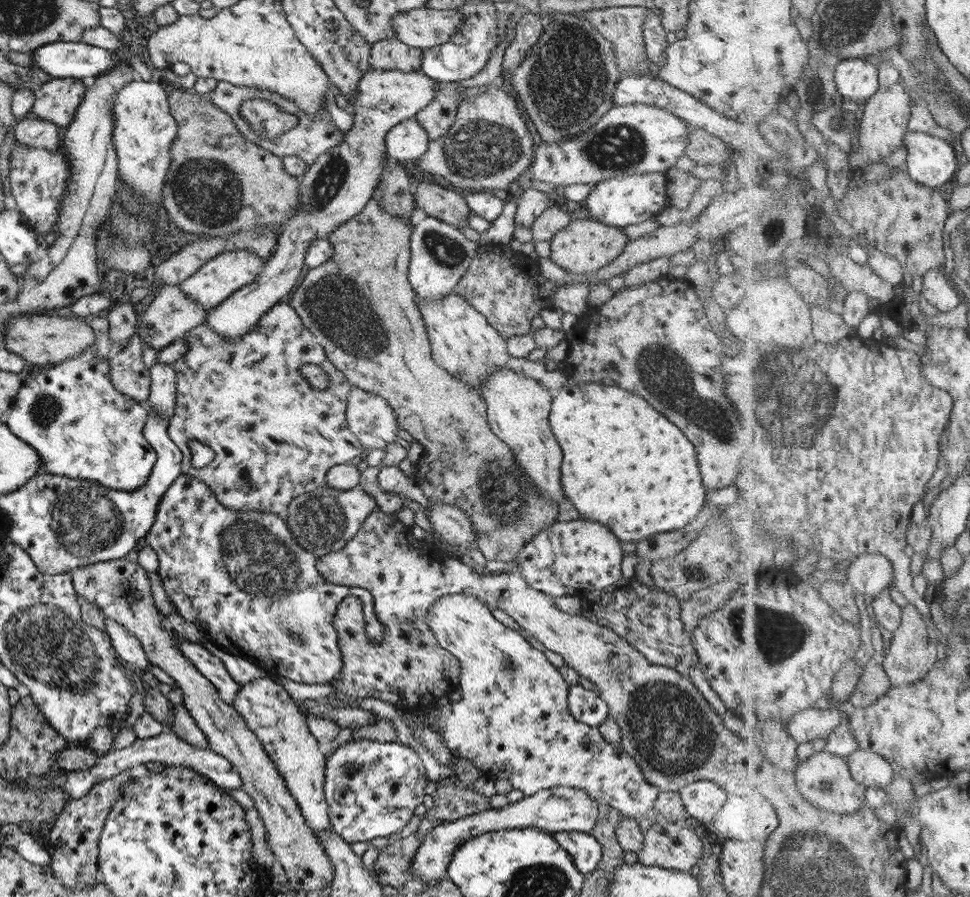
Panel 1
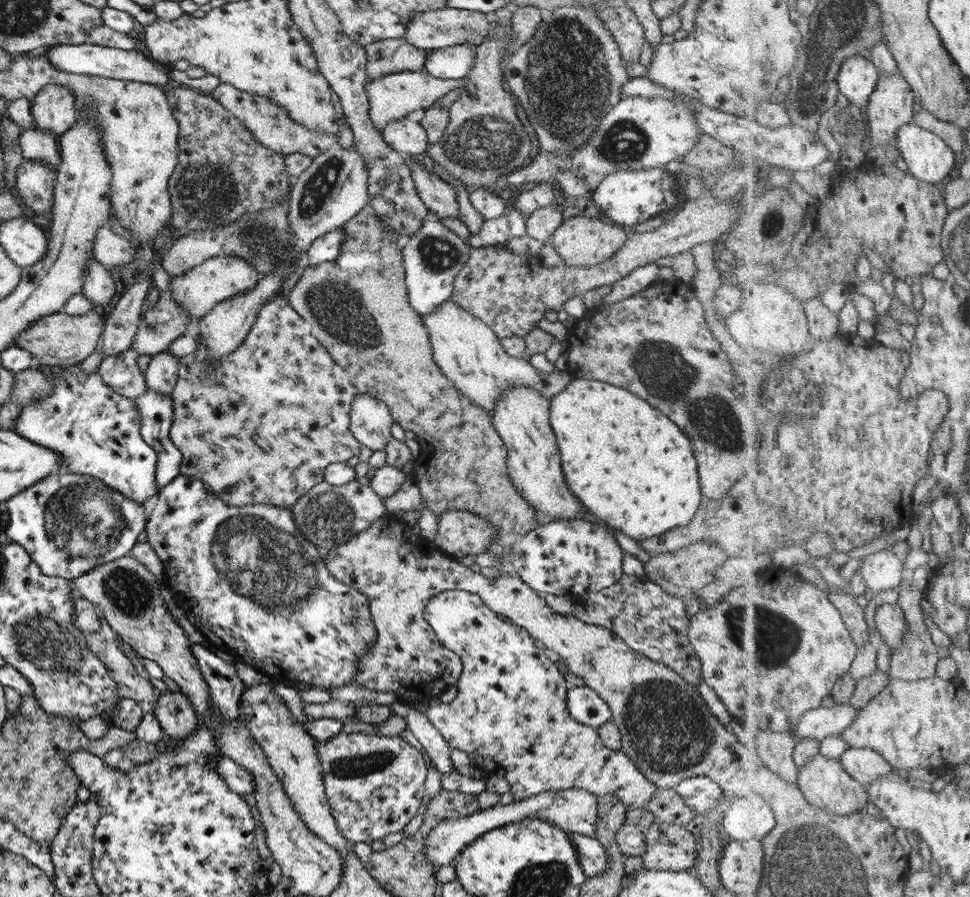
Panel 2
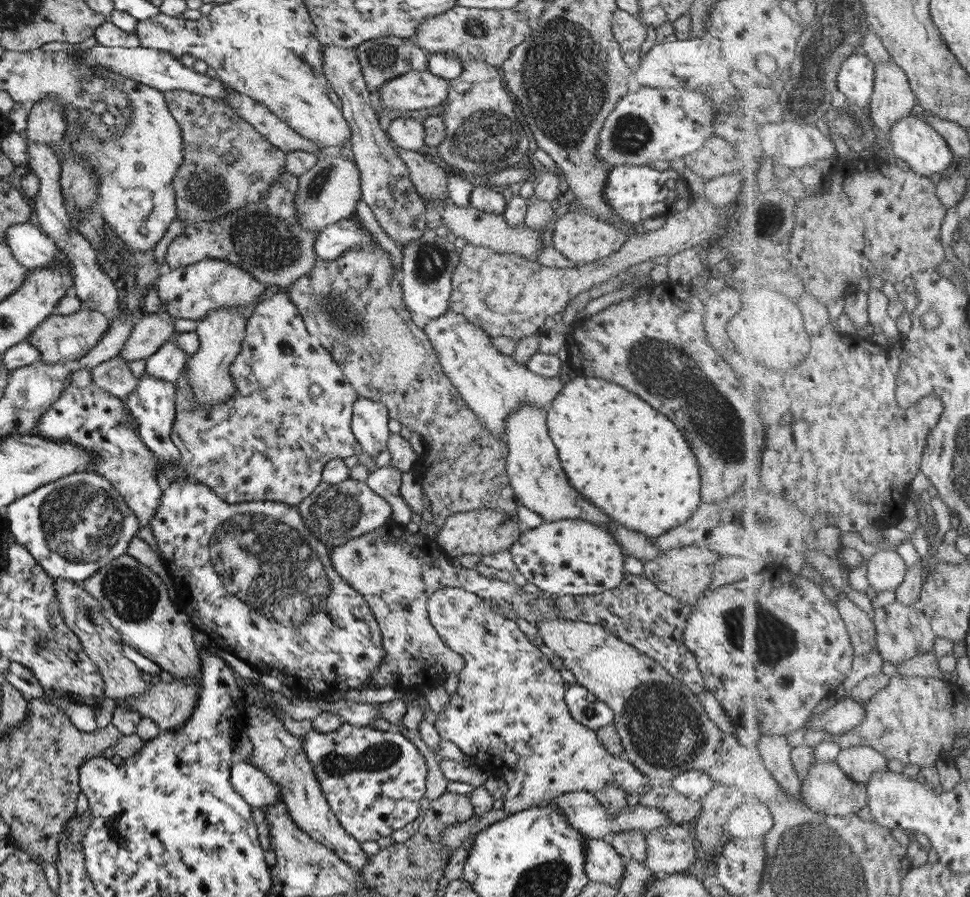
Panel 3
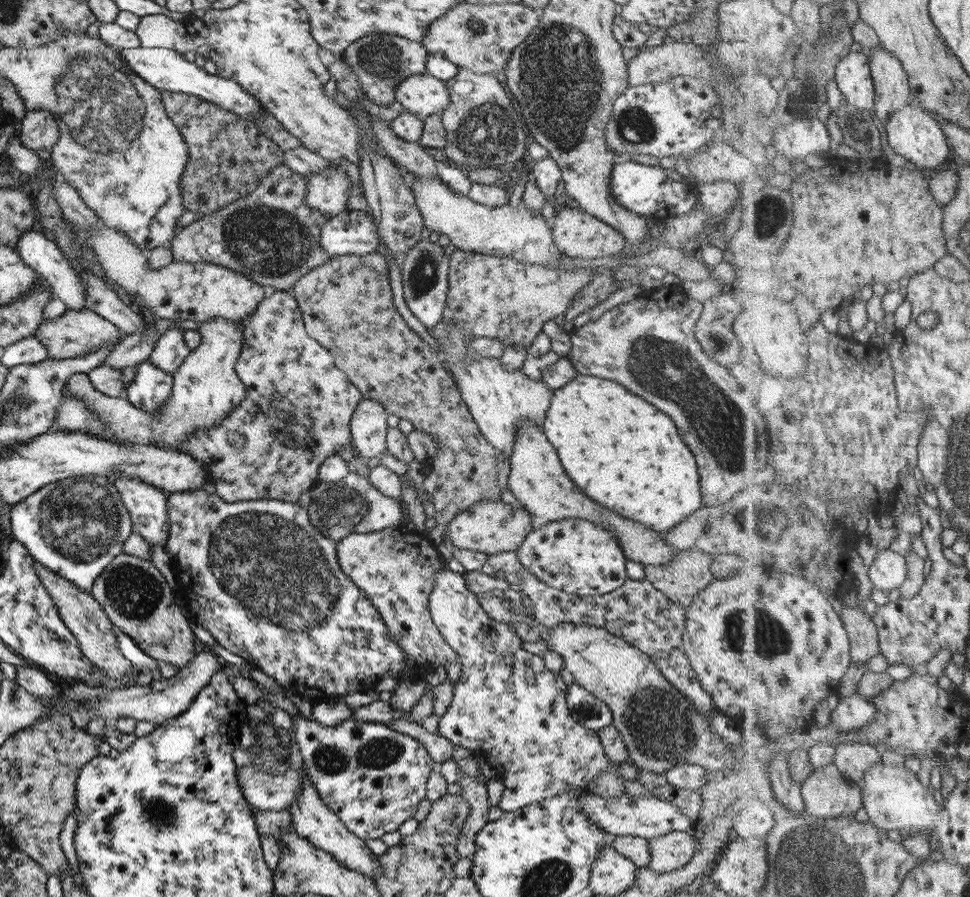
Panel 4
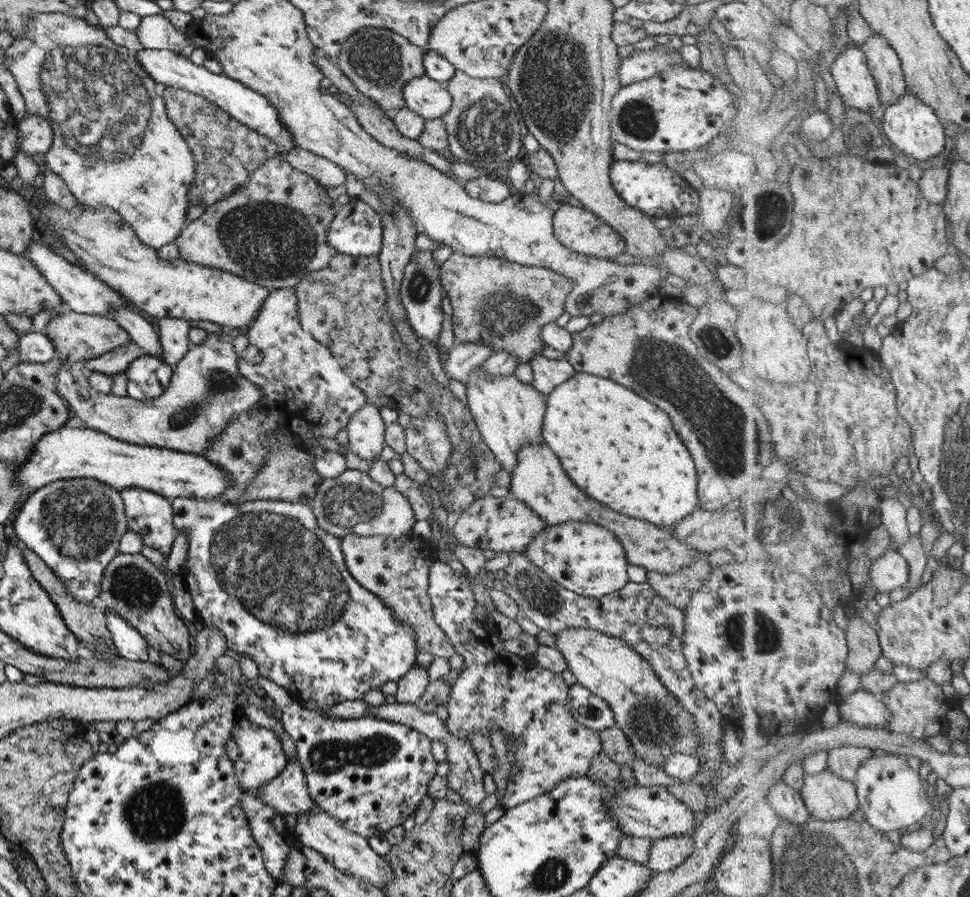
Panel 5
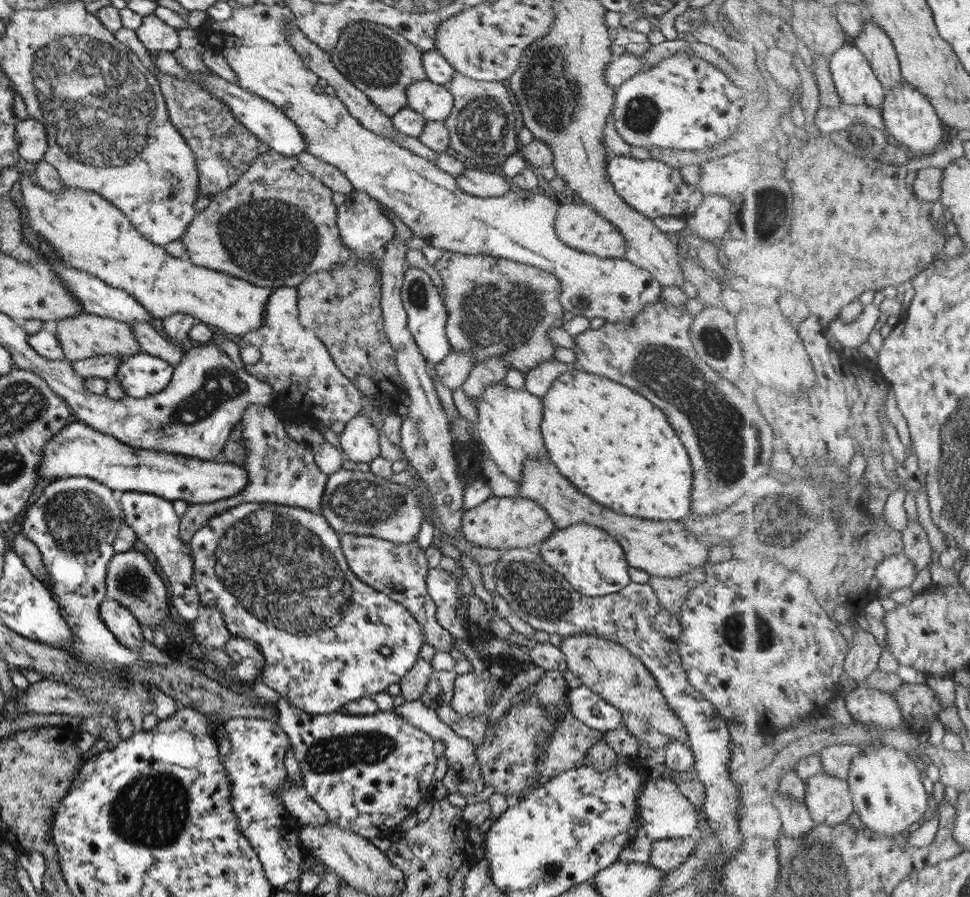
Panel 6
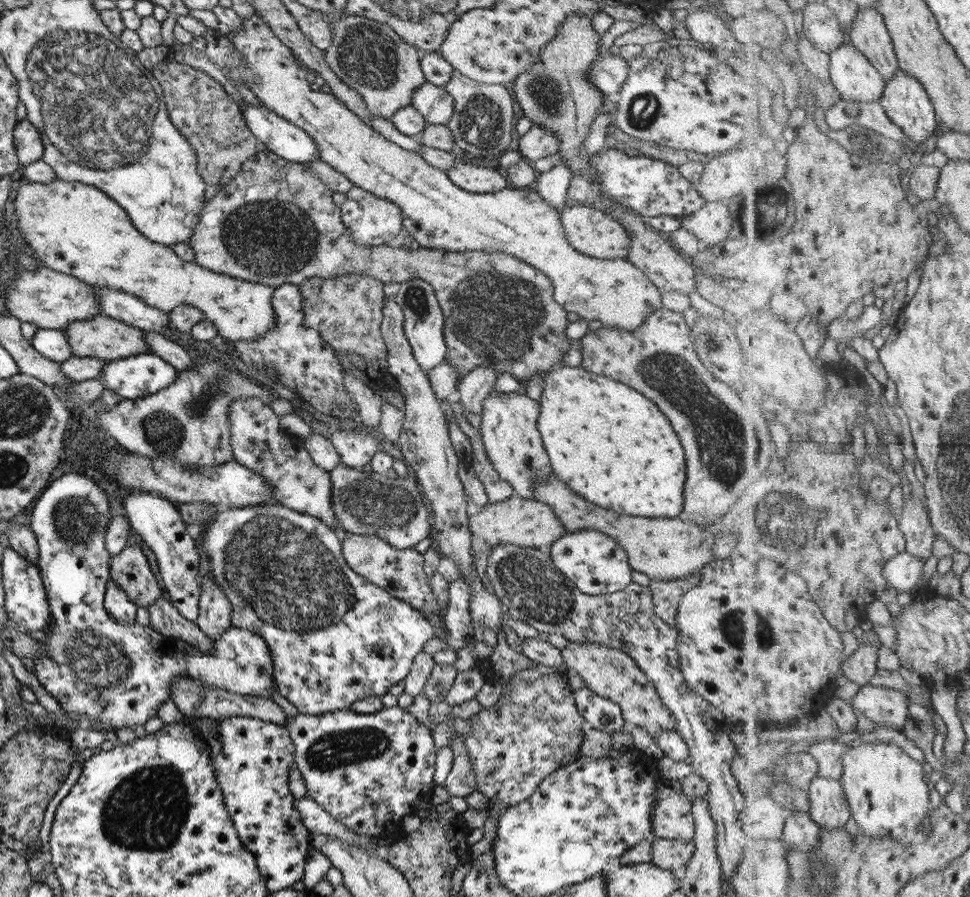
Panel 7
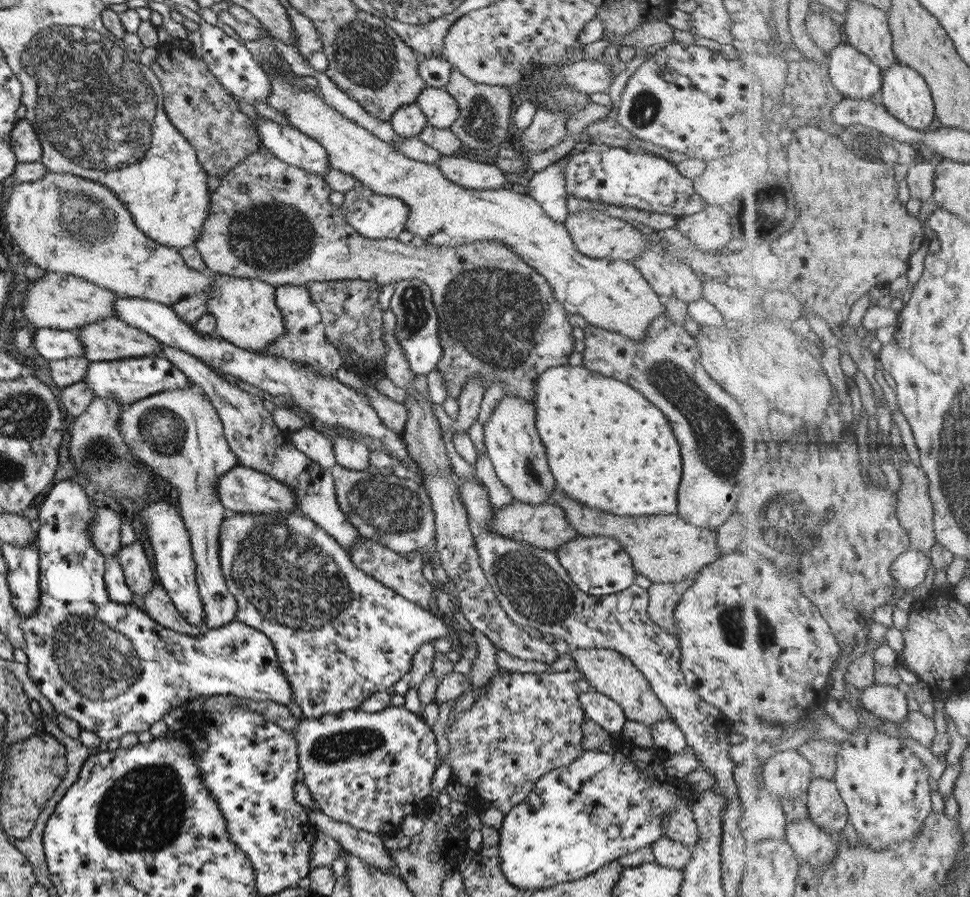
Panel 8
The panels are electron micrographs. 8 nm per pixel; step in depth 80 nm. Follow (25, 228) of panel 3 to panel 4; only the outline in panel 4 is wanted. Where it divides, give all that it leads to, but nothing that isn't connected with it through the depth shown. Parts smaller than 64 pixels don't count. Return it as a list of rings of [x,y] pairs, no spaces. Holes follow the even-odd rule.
[[[29,229],[18,236],[14,250],[31,270],[50,284],[53,298],[62,300],[67,309],[81,310],[84,308],[84,286],[78,274],[70,267],[69,261],[53,242],[47,240],[41,233]]]

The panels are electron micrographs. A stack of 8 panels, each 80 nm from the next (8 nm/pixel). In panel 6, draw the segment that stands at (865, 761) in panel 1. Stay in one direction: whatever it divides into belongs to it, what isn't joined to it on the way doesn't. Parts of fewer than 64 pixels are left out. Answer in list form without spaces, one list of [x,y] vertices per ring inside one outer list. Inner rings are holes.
[[[851,744],[829,745],[818,752],[824,764],[824,772],[840,779],[850,775],[852,760],[859,756],[863,747]]]

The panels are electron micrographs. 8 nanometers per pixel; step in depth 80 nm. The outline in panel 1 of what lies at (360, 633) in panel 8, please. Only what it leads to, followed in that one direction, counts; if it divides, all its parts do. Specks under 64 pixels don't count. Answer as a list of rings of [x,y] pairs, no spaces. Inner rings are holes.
[[[187,474],[178,476],[172,485],[162,494],[158,502],[153,524],[144,536],[145,544],[153,549],[157,556],[159,564],[156,574],[161,579],[161,587],[173,605],[175,612],[199,630],[200,634],[211,642],[215,642],[227,654],[244,658],[251,664],[265,670],[268,674],[274,676],[283,676],[293,682],[303,682],[303,684],[330,684],[331,681],[338,680],[339,672],[342,667],[340,652],[337,647],[337,630],[333,627],[332,616],[337,610],[337,604],[349,596],[359,598],[362,604],[362,619],[364,620],[364,632],[369,642],[373,645],[381,642],[383,639],[383,626],[379,624],[377,615],[373,613],[372,598],[367,590],[342,586],[336,583],[327,583],[319,577],[317,573],[317,559],[314,554],[308,550],[303,550],[292,537],[282,514],[271,514],[270,512],[257,512],[256,510],[241,511],[229,510],[225,508],[211,492],[211,489],[200,480]]]

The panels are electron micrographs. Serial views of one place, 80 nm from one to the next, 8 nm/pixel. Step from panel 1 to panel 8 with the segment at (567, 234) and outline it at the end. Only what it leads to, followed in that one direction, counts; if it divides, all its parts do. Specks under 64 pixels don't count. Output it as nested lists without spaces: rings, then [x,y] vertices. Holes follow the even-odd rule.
[[[577,211],[565,217],[564,228],[577,252],[589,258],[624,260],[632,264],[632,260],[653,243],[651,236],[644,236],[628,223],[610,217],[603,211]]]

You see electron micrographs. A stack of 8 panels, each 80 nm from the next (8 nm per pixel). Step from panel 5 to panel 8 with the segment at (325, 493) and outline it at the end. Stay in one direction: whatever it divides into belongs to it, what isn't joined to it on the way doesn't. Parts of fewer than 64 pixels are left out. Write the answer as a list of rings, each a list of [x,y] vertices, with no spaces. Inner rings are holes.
[[[337,464],[330,469],[330,475],[338,507],[361,537],[377,541],[400,555],[424,549],[433,542],[434,514],[421,483],[410,477],[400,479],[383,471],[370,474]]]

